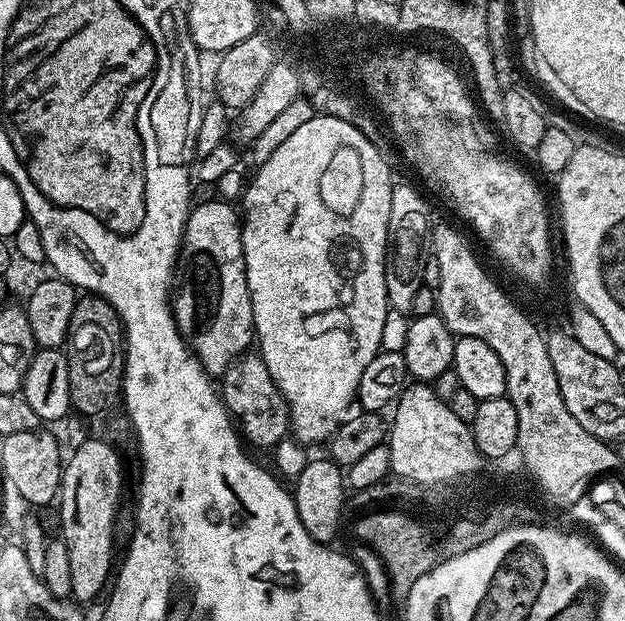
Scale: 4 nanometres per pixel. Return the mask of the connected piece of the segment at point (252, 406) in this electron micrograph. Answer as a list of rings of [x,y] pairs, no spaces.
[[[244,353],[232,359],[221,377],[221,398],[240,436],[250,446],[252,443],[255,447],[273,449],[282,439],[288,438],[293,427],[291,408],[288,407],[281,389],[277,389],[273,377],[269,377],[269,369],[262,355]]]

